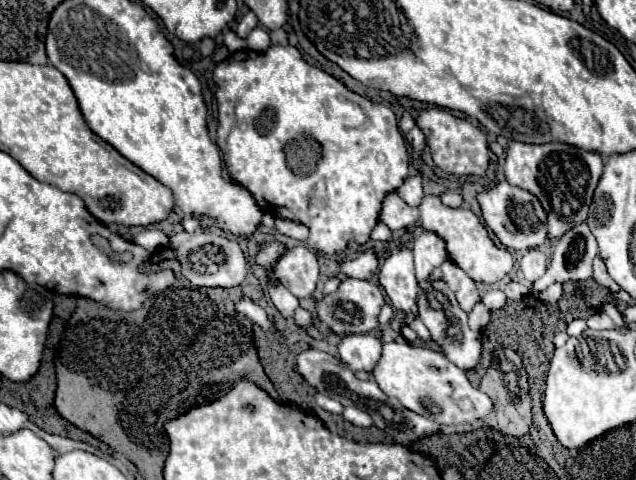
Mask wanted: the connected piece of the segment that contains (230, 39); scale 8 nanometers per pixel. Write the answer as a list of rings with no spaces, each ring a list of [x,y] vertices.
[[[227,32],[227,34],[223,34],[223,44],[229,48],[229,52],[237,52],[237,50],[241,50],[241,48],[245,48],[247,46],[247,42],[243,40],[243,38],[239,38],[235,32]]]

